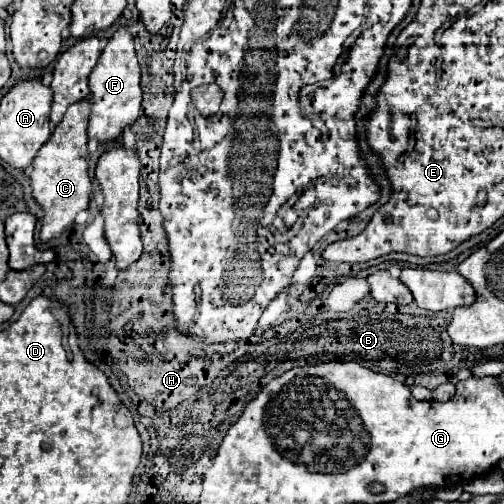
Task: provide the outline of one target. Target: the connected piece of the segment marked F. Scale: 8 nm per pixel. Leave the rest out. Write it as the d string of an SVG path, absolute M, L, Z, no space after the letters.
M119 26L117 32L109 38L105 50L101 52L97 66L89 74L89 88L91 88L91 96L93 96L89 128L87 128L89 138L95 136L99 142L117 140L119 134L123 132L123 128L137 120L139 110L141 110L139 80L141 80L141 70L139 70L139 62L137 62L133 36L129 34L127 26Z

